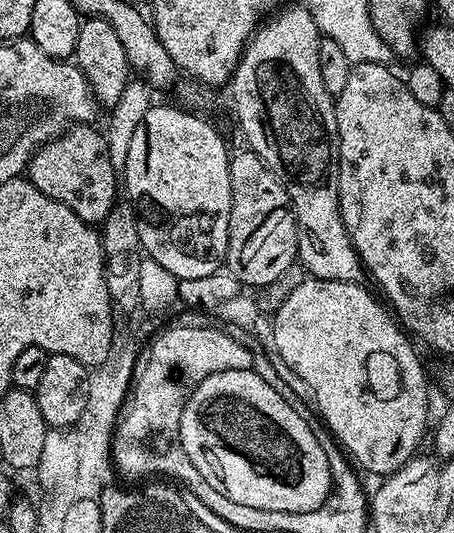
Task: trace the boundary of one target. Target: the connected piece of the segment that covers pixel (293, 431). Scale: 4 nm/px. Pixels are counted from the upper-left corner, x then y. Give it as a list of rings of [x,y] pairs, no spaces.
[[[251,368],[221,370],[217,374],[209,374],[209,378],[205,378],[205,382],[196,386],[185,402],[179,423],[179,444],[185,450],[185,454],[189,454],[189,462],[193,462],[193,466],[197,466],[197,474],[201,474],[201,478],[205,478],[205,482],[209,482],[209,486],[213,486],[213,490],[221,490],[221,494],[225,494],[225,498],[233,498],[233,502],[242,502],[245,506],[257,506],[257,510],[312,512],[326,505],[327,495],[331,492],[329,458],[325,454],[321,442],[317,442],[315,428],[307,425],[306,418],[290,404],[291,402],[288,397],[277,394],[277,390],[273,390],[273,386],[269,386],[269,382],[263,381],[261,374],[257,374]]]

